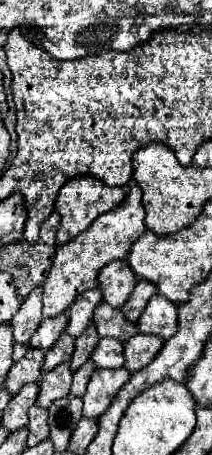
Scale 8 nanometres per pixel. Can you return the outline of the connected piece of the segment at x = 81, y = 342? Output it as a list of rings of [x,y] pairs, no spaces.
[[[89,324],[89,328],[83,330],[83,336],[79,336],[75,340],[75,352],[71,356],[71,372],[75,372],[81,364],[85,364],[93,352],[93,348],[97,346],[99,342],[99,336],[97,336],[97,330],[93,324]]]

